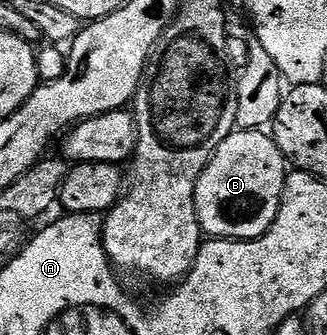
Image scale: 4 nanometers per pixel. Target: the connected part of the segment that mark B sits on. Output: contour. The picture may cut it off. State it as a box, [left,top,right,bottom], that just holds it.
[195,129,287,240]

